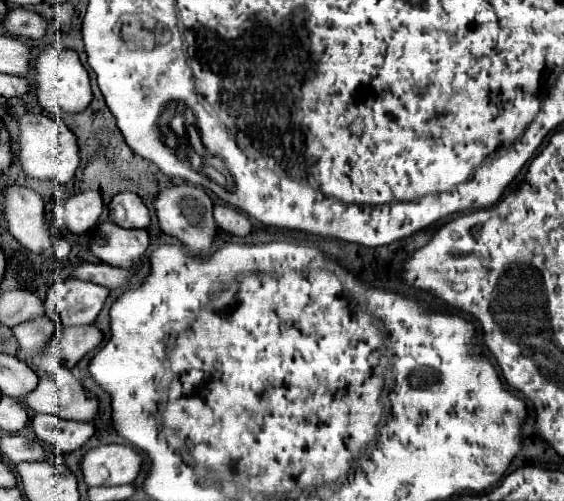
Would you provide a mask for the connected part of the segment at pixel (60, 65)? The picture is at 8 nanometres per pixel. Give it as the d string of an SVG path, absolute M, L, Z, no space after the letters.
M49 47L35 61L35 81L37 81L37 101L51 113L57 113L59 107L63 113L81 113L93 101L91 81L87 69L81 65L79 55L65 47Z

